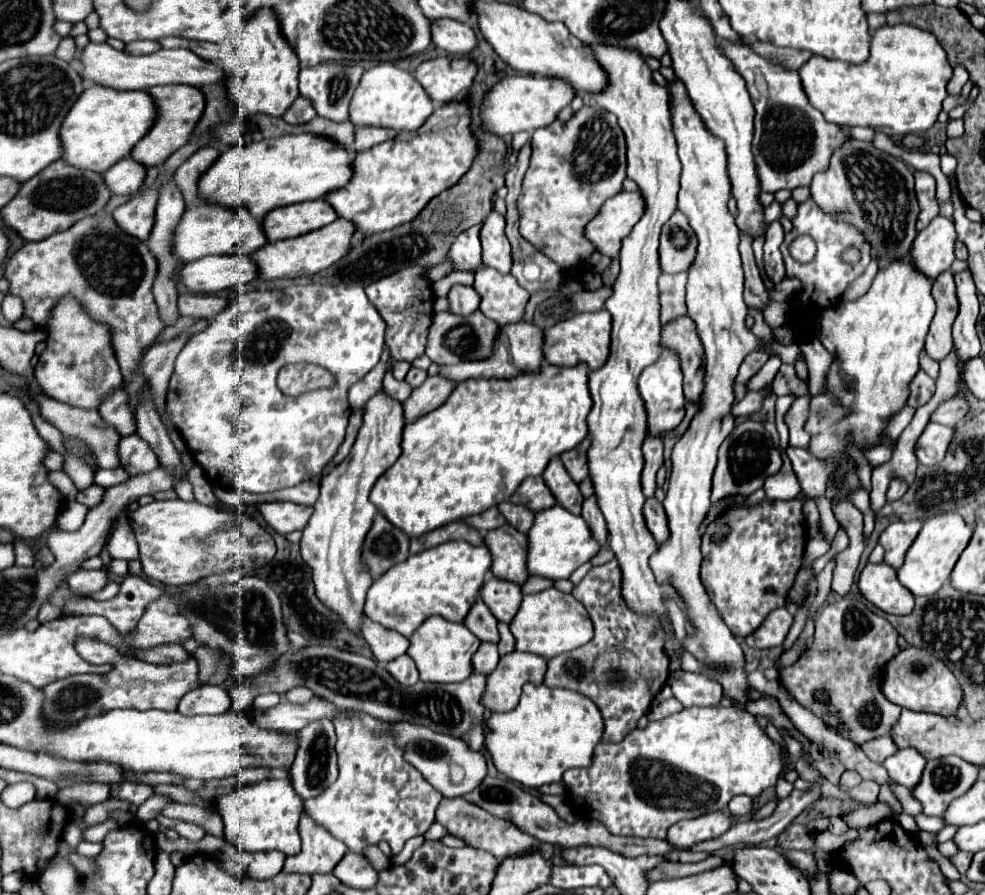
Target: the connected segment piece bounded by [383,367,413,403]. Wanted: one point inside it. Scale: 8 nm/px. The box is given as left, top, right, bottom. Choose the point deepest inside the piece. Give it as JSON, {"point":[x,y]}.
{"point":[400,390]}

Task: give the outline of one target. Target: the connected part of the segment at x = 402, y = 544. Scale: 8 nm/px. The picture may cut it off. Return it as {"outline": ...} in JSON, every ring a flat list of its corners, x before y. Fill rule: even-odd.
{"outline":[[381,512,375,514,373,528,367,534,363,558,373,576,385,574,391,566,405,562,409,556,409,536,401,534]]}

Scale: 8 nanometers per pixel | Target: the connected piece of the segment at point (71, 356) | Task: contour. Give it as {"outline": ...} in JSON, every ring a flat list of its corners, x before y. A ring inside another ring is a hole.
{"outline":[[63,298,55,306,53,318,49,320,47,348,39,356,35,374,49,398,77,408,97,408,103,396,123,384,123,374,111,348,111,334,107,326,93,322,73,298]]}

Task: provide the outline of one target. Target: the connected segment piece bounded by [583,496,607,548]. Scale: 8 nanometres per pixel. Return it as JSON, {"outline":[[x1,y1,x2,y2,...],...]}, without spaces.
{"outline":[[587,498,583,502,583,518,589,524,589,530,593,534,593,538,597,538,597,542,601,544,601,548,607,548,607,526,605,526,605,518,595,502,595,498]]}

